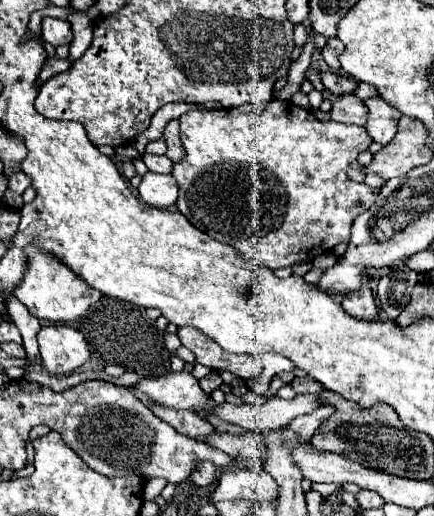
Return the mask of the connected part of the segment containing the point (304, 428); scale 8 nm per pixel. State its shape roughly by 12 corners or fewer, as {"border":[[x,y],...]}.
{"border":[[322,404],[314,412],[294,418],[288,428],[310,442],[332,408]]}

